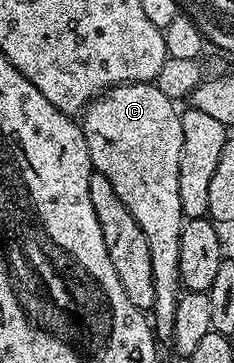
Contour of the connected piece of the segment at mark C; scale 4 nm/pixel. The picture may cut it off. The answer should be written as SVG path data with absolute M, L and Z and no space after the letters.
M123 82L94 98L83 111L87 152L91 156L94 171L111 180L115 196L127 204L127 212L135 216L135 224L139 224L139 228L143 228L143 236L147 236L147 245L151 248L151 276L155 276L151 325L156 337L161 340L172 339L177 299L183 293L179 276L179 240L183 225L179 204L179 156L183 152L183 124L178 107L173 106L176 106L174 99L163 96L153 82Z

